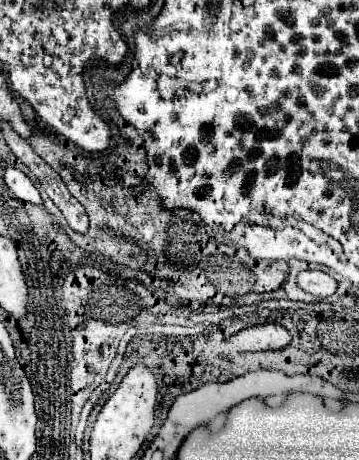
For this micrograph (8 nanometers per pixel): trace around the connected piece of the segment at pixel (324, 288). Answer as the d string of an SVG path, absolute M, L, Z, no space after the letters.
M302 271L296 277L296 283L302 291L306 291L310 295L318 295L318 297L328 297L338 287L336 279L324 271Z

